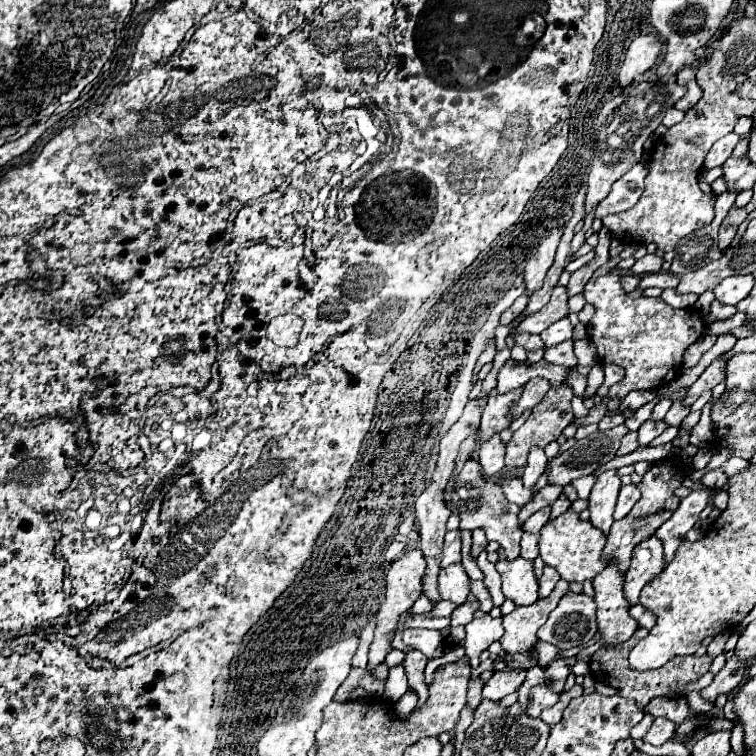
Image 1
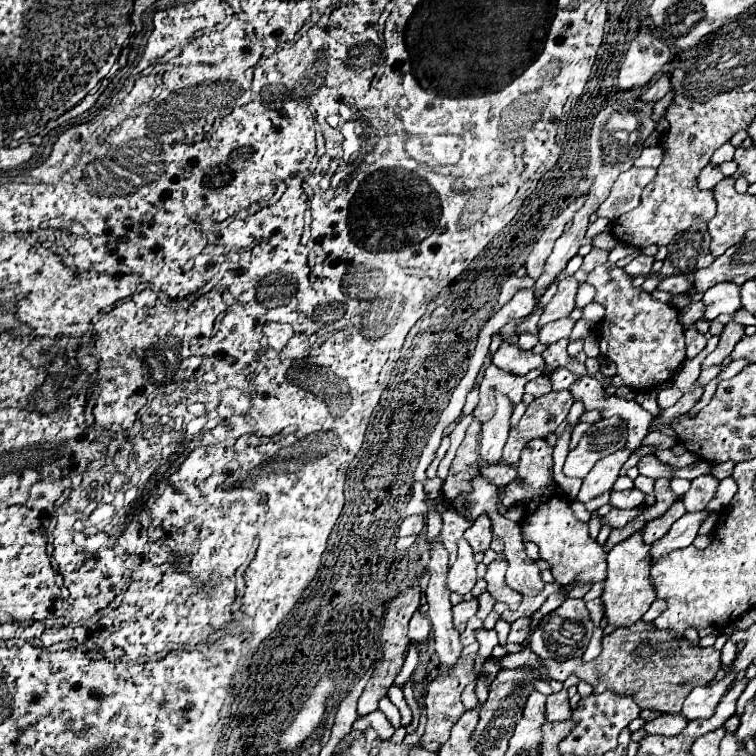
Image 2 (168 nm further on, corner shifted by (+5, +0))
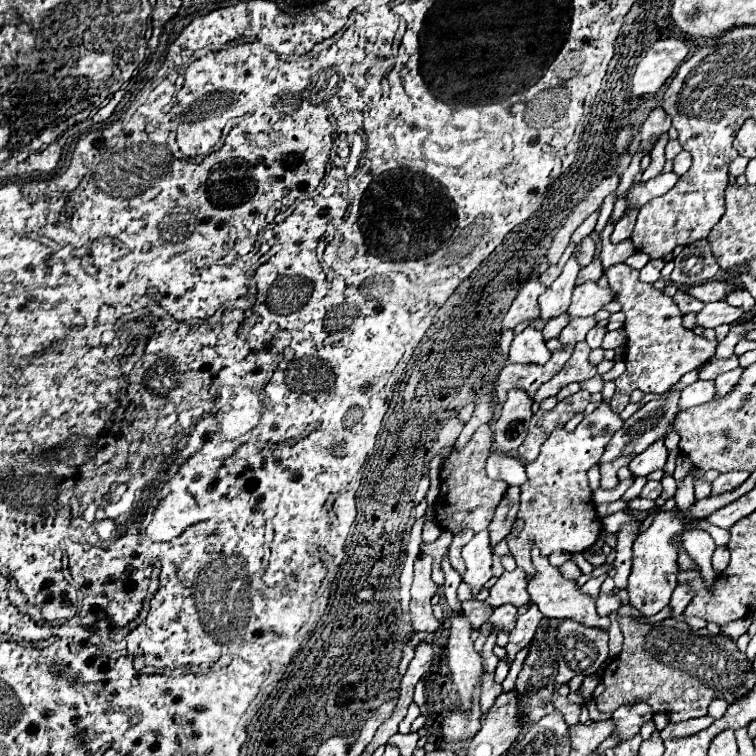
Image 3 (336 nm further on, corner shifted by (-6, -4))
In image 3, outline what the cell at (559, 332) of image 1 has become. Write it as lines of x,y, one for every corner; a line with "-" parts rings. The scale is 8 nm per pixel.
576,318
576,320
570,320
570,324
560,332
558,340
564,344
564,346
574,346
576,342
584,340
588,330
596,326
596,320
594,318

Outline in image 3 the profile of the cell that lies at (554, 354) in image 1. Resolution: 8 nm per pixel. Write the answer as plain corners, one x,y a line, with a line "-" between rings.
578,342
574,346
574,352
570,356
570,360
564,364
564,368
552,378
548,380
546,384
542,384
534,396
536,402
542,402
544,398
550,398
550,396
556,396
558,390
570,382
582,382
586,378
592,378
596,376
596,366
588,362
588,344
586,342

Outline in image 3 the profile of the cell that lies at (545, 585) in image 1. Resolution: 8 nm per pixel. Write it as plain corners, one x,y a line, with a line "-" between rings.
534,604
528,606
528,612
524,612
524,614
518,616
516,626
514,626
514,630
510,632
510,642
508,642
508,646
506,646
508,660
514,660
516,652
522,650
522,648
532,640
532,636
534,636
534,632
536,632
536,628
538,628
538,624
540,624
542,618
544,618
544,616
540,614
540,610
538,610

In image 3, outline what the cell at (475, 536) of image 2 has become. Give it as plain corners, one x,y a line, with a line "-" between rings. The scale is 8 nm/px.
510,486
508,492
504,494
504,498
500,500
500,504
494,512
494,518
488,526
492,546
496,546
500,540
504,540
510,534
512,522
516,520
516,514
518,514
518,504
520,504
520,488

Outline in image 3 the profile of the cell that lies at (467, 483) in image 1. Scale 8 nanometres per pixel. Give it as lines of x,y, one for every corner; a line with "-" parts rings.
532,550
532,566
534,566
534,576
528,580
528,594
530,594
530,600
538,606
538,610
548,616
548,618
572,618
572,620
578,620
586,626
596,626
596,628
602,628
602,630
608,630
610,626
610,618
600,618
596,614
596,606
594,602
590,600
590,596
586,596
574,580
566,580
562,578
562,574
558,572
558,568
550,566
548,558
546,556
540,556
538,550

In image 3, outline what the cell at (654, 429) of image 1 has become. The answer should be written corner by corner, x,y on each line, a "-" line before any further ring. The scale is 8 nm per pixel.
736,368
736,370
730,370
730,372
720,374
720,376
714,380
714,384
716,384
716,396
714,396
714,398
726,396
726,394
732,390
732,386
738,382
738,378
740,378
742,372
744,372
742,368

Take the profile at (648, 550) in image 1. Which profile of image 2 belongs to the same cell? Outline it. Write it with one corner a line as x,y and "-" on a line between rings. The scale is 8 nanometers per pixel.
701,510
701,512
685,514
683,518
679,518
679,520
671,526
671,530
669,530
669,534
667,534
665,538
661,538
661,540
657,540
655,544
651,544
653,562
659,560
661,556
665,556
665,554
671,552
671,550
689,546
689,544
695,540
699,526
707,520
709,514
711,514
709,510

